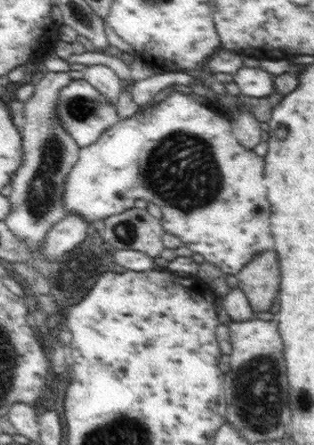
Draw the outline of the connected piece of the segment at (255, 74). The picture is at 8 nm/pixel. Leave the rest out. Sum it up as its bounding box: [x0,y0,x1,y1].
[233,65,276,98]

